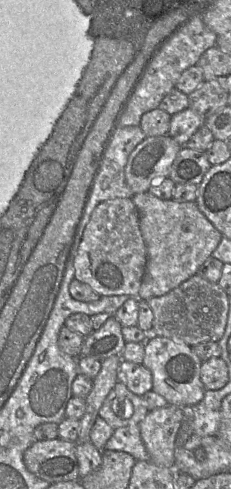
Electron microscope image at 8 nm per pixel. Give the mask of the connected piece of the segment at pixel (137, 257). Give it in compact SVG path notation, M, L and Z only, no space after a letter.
M131 198L100 203L91 214L74 259L74 279L87 284L100 296L138 297L146 264L146 246L140 231L138 210Z

